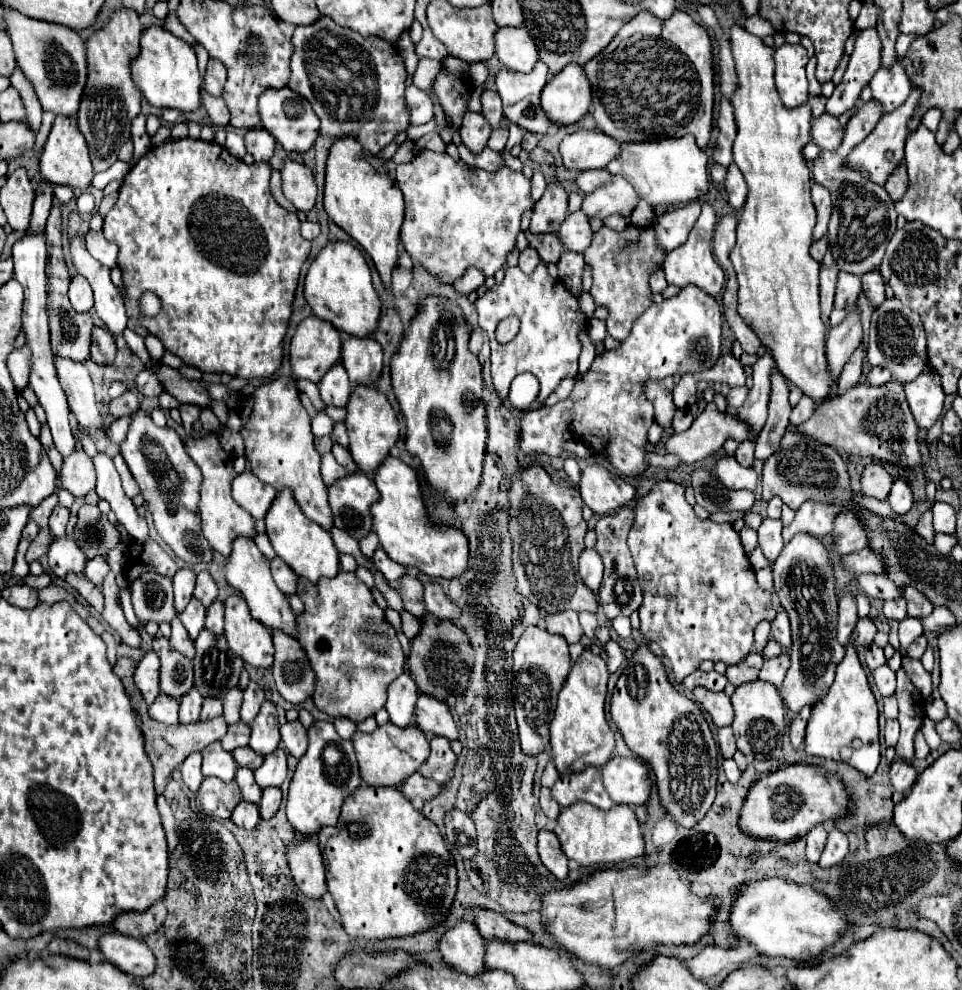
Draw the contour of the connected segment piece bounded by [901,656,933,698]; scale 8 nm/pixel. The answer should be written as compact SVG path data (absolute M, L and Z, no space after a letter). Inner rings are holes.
M904 656L901 667L906 671L912 683L920 690L923 698L932 694L931 675L923 668L919 660Z

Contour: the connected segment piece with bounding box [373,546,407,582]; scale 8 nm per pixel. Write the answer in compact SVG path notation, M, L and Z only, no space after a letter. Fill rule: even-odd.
M381 546L377 548L377 552L375 552L375 556L373 556L373 562L375 562L375 566L383 572L383 576L385 576L389 582L393 582L393 580L401 578L401 576L407 572L407 570L405 570L405 566L401 566L401 564L393 562Z

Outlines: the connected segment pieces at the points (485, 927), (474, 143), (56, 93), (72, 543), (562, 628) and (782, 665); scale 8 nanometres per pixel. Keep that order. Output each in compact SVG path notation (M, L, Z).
M475 910L475 924L485 940L501 940L501 942L533 942L533 934L513 922L509 922L503 914L493 910Z
M467 112L463 118L463 126L459 130L461 134L461 142L467 150L471 150L473 154L479 154L489 140L491 134L491 126L485 122L483 114L477 112Z
M5 8L5 22L7 34L15 48L17 64L23 74L33 82L43 110L49 110L55 116L75 116L87 82L85 44L79 34L69 30L67 26L35 20L9 8Z
M67 536L65 538L53 538L49 552L47 552L47 558L49 558L49 568L59 578L65 578L67 572L81 574L85 568L85 562L87 562L77 540L67 538Z
M573 610L547 616L547 632L563 636L567 640L567 644L577 644L579 638L583 636L581 624L577 620L577 612L573 612Z
M781 654L781 656L773 658L773 660L765 660L757 678L763 680L763 682L773 684L775 688L781 688L787 668L789 668L789 656L787 654Z

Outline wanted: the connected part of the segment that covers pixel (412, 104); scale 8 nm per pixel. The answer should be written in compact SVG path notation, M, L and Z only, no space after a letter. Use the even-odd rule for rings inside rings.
M409 86L405 90L405 100L407 100L407 106L409 106L411 124L427 124L433 118L433 102L417 86Z

